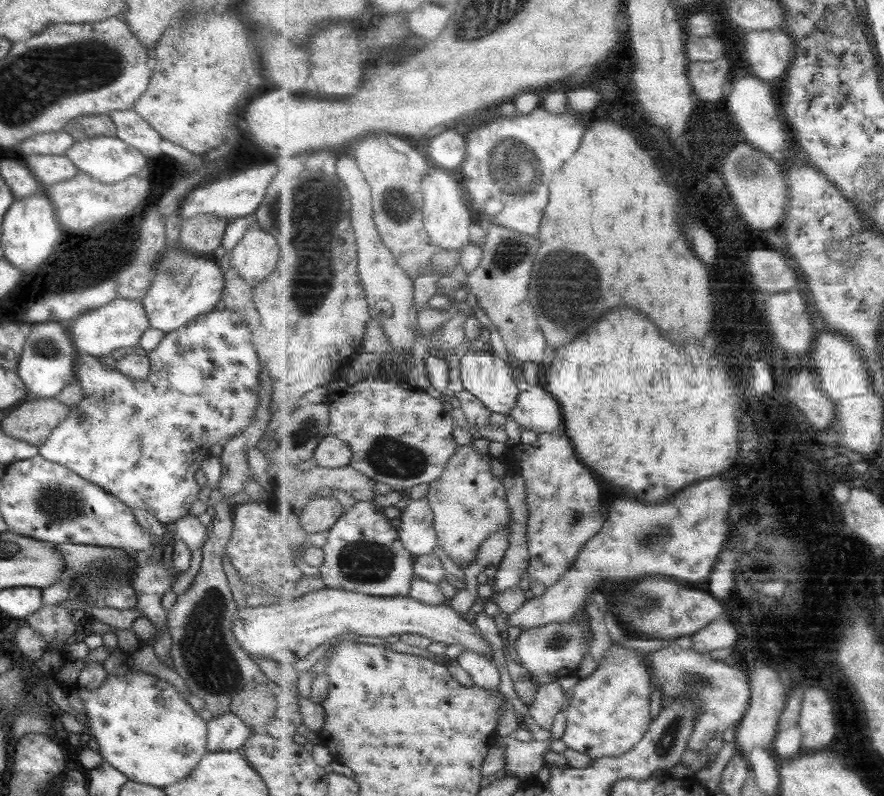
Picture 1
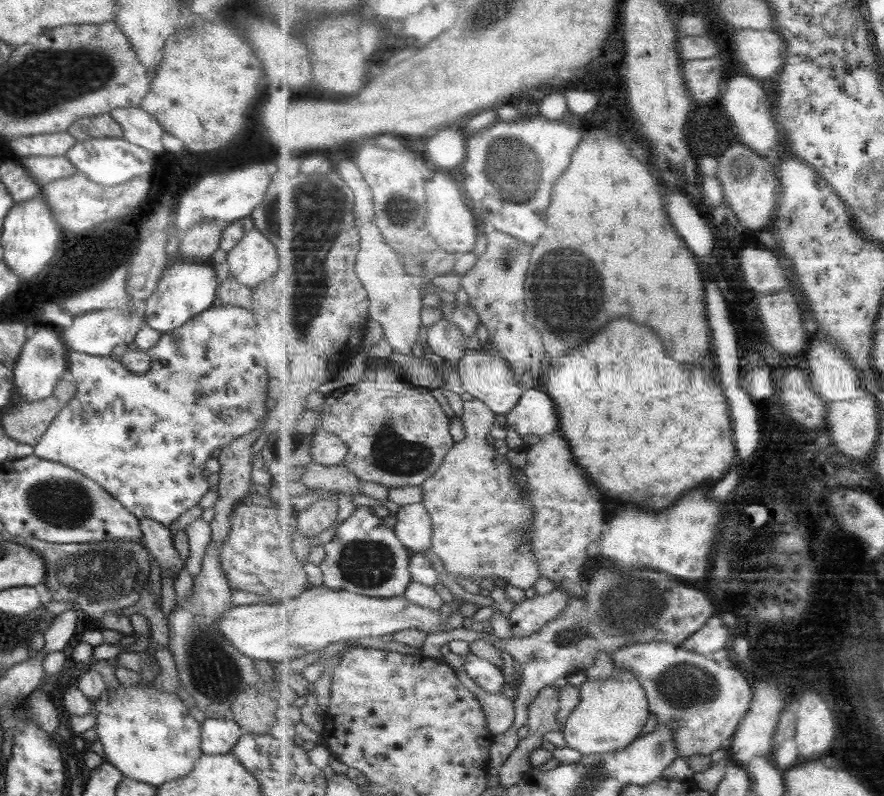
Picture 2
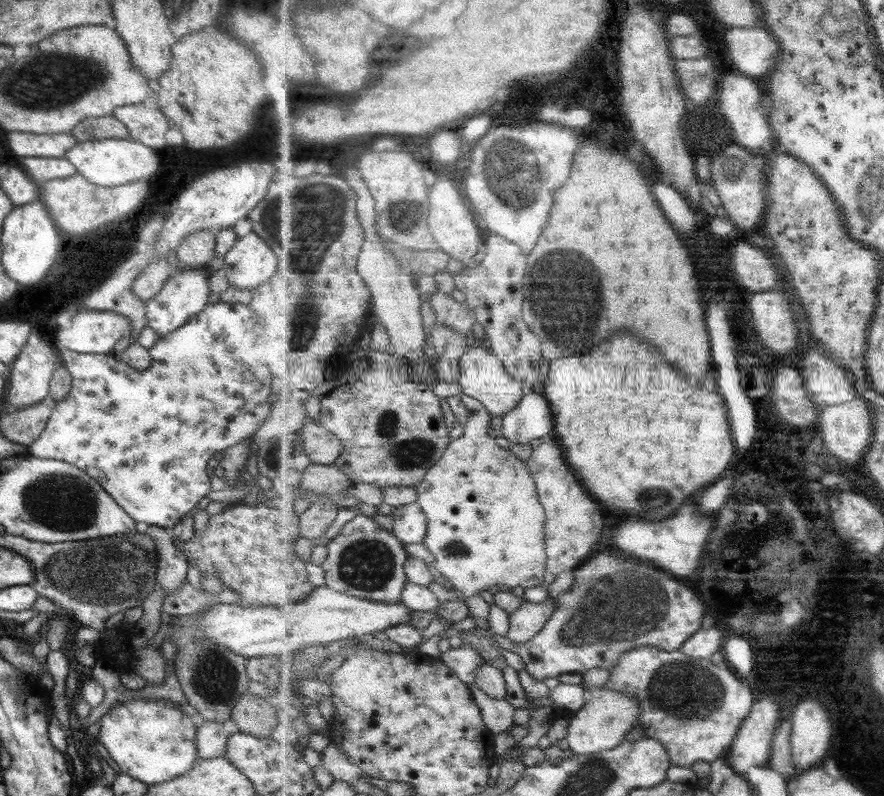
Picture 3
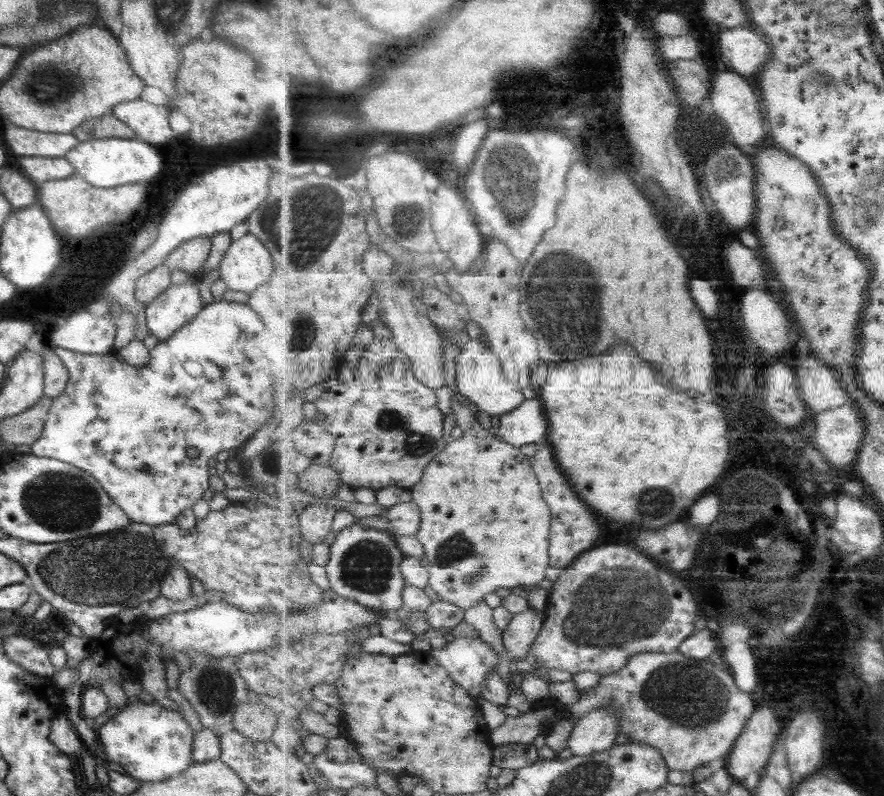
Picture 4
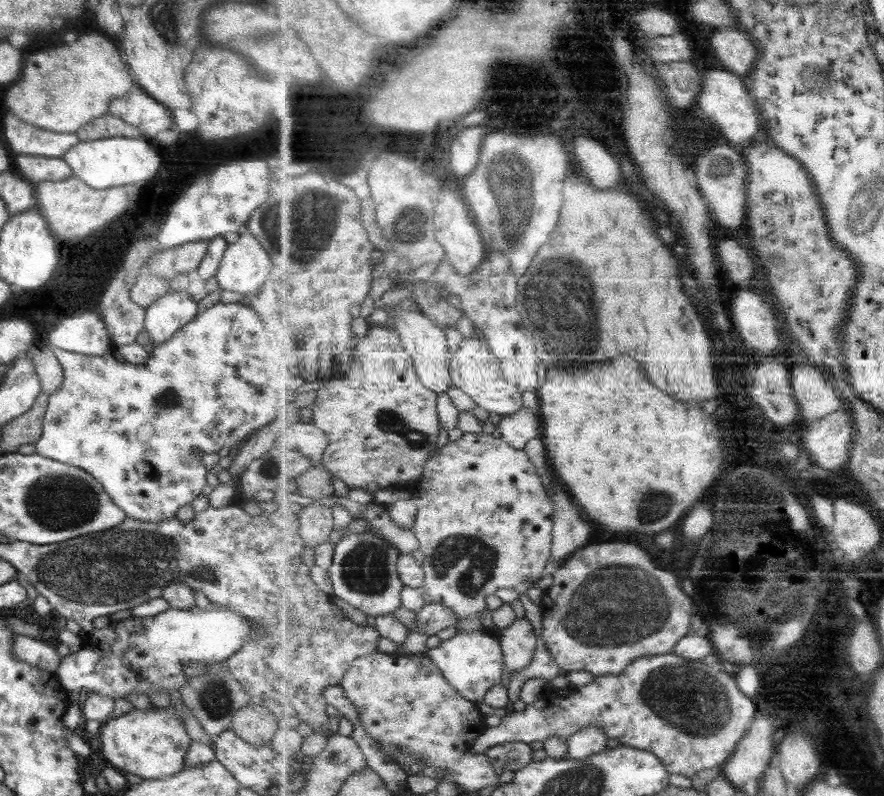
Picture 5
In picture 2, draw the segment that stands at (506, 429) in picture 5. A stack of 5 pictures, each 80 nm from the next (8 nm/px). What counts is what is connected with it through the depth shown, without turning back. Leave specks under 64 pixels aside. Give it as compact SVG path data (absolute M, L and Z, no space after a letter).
M531 387L524 391L511 413L504 416L506 426L521 437L538 436L559 432L559 413L555 401L546 391Z

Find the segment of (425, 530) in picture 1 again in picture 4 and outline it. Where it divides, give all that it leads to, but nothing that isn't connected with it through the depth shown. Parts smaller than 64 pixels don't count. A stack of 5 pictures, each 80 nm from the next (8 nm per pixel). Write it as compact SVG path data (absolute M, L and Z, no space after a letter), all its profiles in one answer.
M404 502L387 508L385 513L389 520L387 532L390 534L416 536L422 524L420 508L413 502Z

